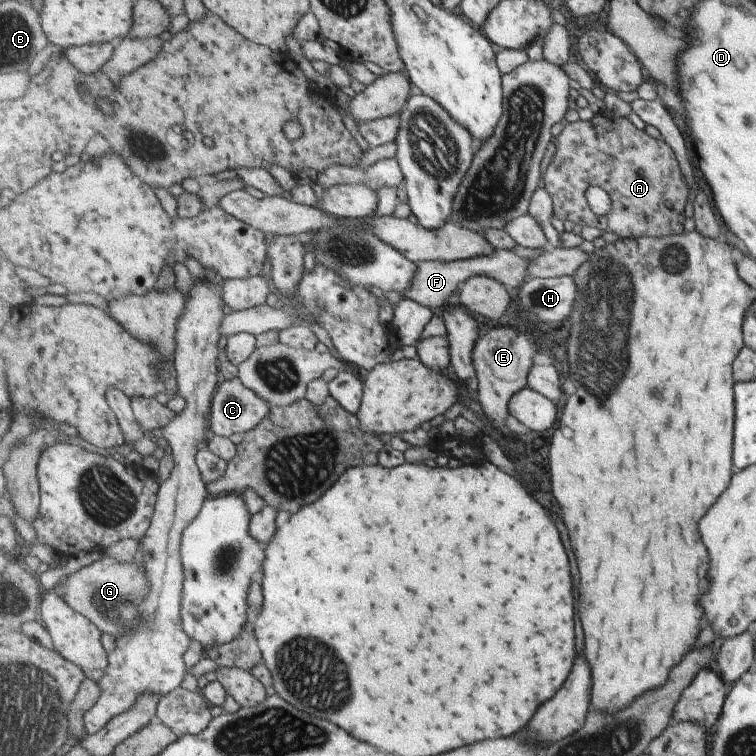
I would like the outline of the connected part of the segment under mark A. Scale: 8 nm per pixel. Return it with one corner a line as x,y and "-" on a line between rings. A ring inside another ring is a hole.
607,110
588,121
563,123
563,130
555,139
555,146
554,157
542,175
543,189
551,194
553,200
554,217
561,221
569,220
582,227
588,225
601,231
615,232
622,238
633,240
683,234
685,204
689,202
691,190
675,151
665,139
652,138
644,129
637,128
628,116
619,117
-
589,186
600,186
609,192
613,200
613,212
609,212
609,216
599,217
592,211
586,198

